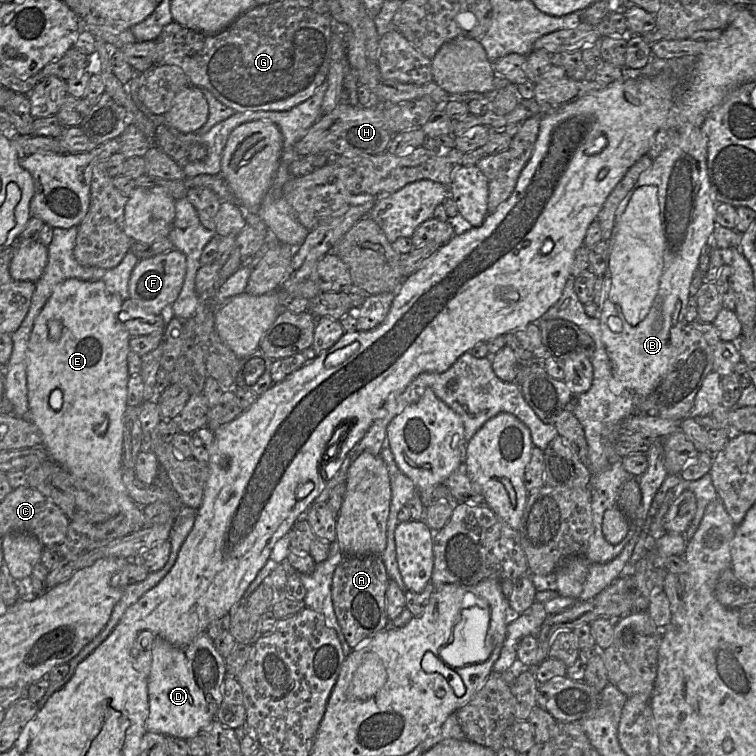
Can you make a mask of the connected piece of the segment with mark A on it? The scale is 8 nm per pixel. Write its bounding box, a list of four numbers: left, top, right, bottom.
[332,556,389,649]

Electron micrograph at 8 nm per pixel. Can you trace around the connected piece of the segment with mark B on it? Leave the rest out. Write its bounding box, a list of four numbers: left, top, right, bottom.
[599,124,716,396]

